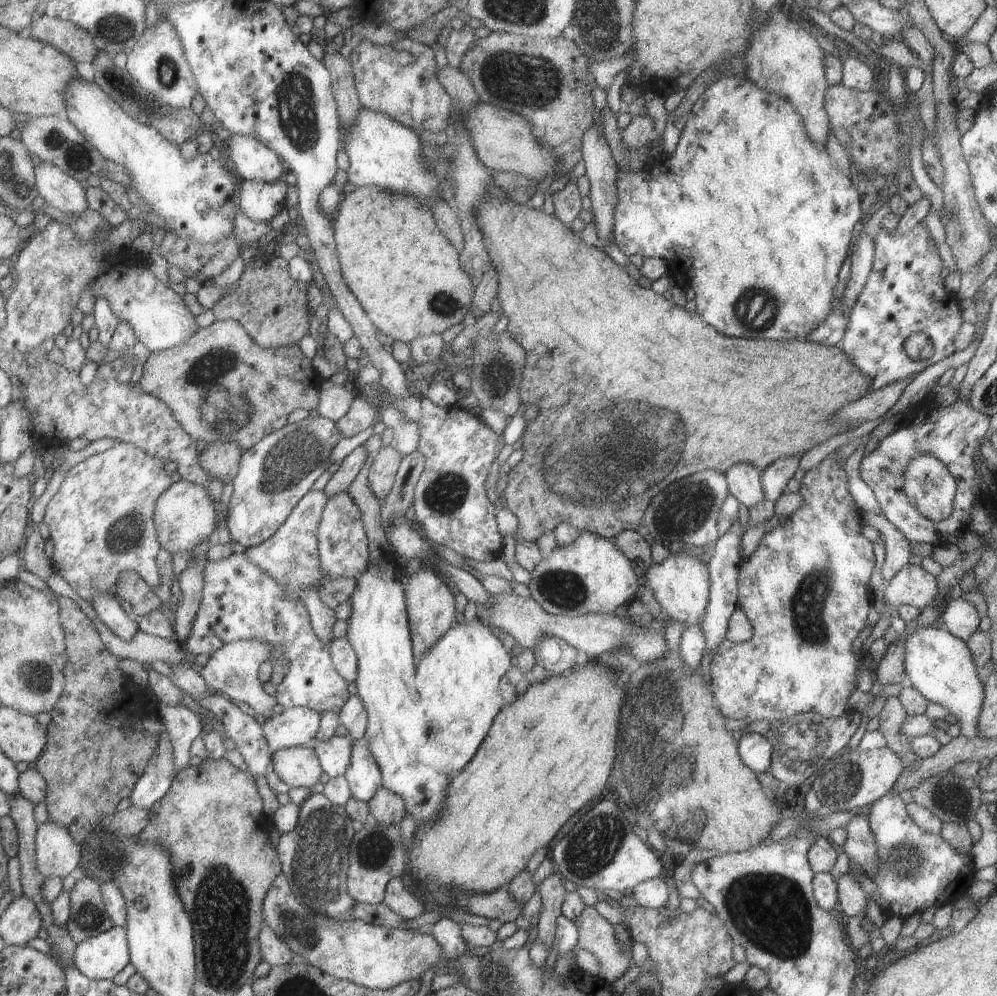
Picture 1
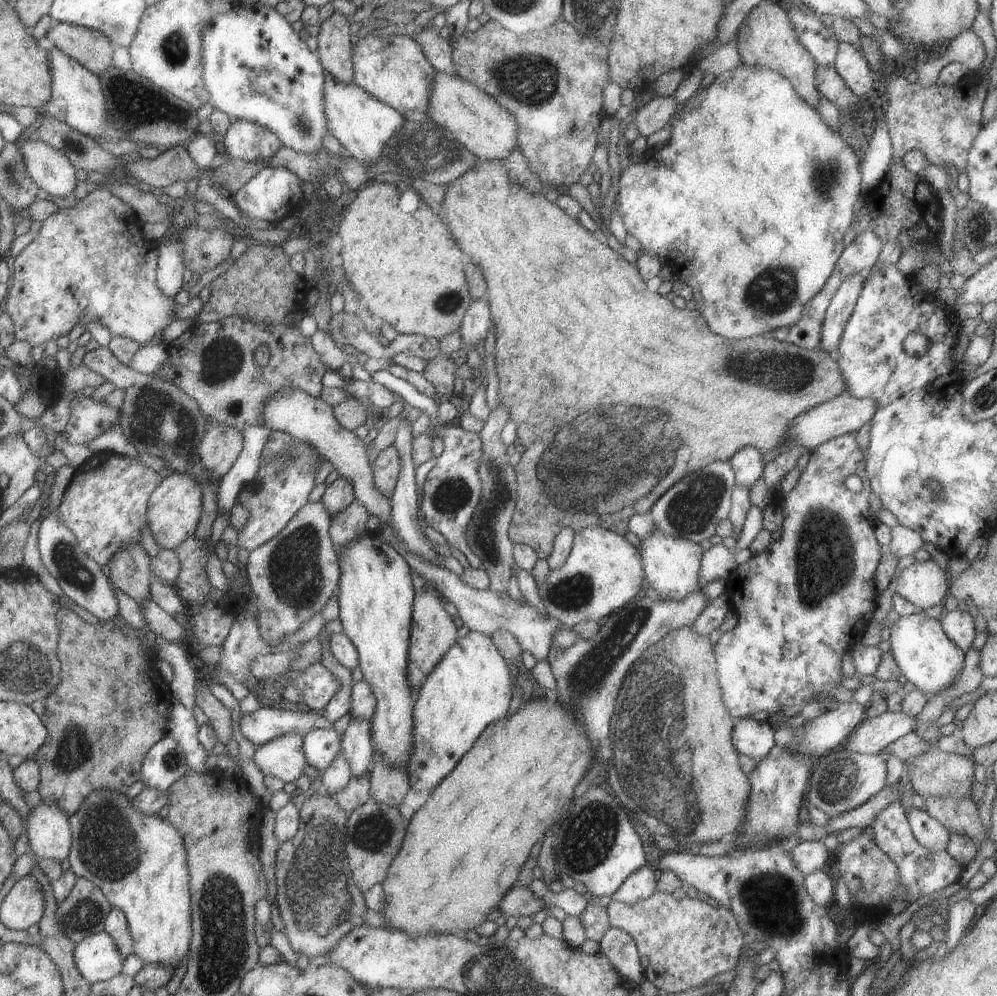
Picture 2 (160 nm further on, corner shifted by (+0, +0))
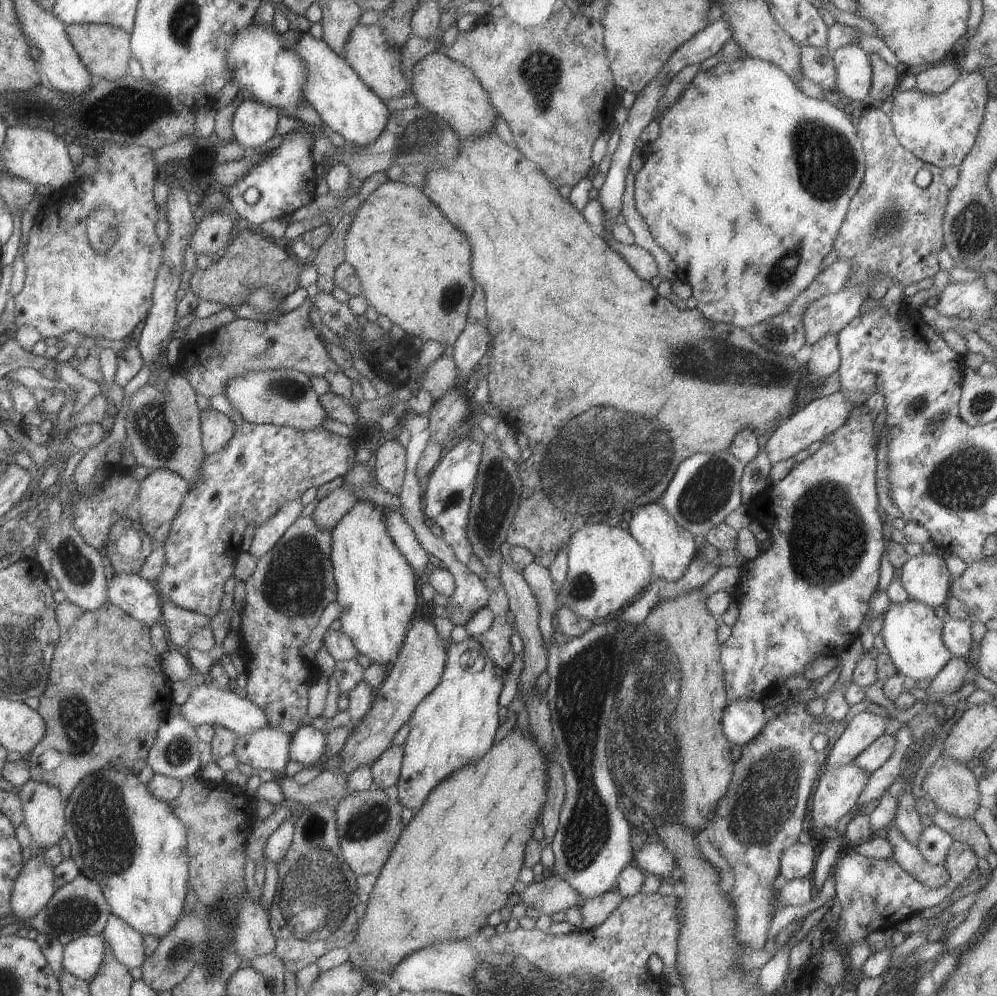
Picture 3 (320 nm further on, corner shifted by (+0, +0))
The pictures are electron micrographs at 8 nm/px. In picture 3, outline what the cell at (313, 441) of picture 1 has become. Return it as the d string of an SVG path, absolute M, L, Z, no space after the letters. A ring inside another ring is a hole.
M287 501L274 515L269 517L262 525L255 527L252 543L248 553L255 558L263 556L276 542L281 535L301 516L303 507L297 501Z

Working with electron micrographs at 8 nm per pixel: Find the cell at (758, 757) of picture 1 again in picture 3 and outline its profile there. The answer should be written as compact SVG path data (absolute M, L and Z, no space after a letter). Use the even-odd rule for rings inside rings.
M733 699L721 715L721 728L729 742L741 746L754 739L765 724L763 705L755 699Z

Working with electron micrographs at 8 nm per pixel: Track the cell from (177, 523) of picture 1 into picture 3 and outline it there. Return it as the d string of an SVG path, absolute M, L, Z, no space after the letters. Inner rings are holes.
M150 469L138 484L138 522L157 541L164 541L183 495L190 487L183 477L167 469Z

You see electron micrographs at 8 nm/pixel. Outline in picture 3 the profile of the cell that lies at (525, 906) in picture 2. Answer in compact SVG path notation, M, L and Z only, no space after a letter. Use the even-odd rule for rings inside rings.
M551 875L541 882L523 884L516 882L514 890L519 892L520 902L528 913L551 915L564 912L571 906L580 906L583 897L562 878Z

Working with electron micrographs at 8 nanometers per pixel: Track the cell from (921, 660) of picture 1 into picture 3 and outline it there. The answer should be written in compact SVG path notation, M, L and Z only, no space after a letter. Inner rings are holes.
M909 598L904 603L890 602L882 614L878 633L897 673L909 676L915 681L923 680L935 676L951 658L941 638L944 620L937 618L931 607Z

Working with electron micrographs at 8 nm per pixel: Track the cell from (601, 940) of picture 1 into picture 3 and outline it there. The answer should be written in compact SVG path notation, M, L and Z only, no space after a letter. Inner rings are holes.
M614 888L591 898L584 897L584 903L580 906L582 923L579 930L599 926L621 902L621 899L622 896Z

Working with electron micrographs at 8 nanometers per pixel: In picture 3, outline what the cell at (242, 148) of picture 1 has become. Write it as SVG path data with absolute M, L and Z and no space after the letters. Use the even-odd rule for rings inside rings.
M241 98L232 116L234 141L247 153L252 152L253 148L276 134L275 125L279 117L275 107L258 103L257 99Z

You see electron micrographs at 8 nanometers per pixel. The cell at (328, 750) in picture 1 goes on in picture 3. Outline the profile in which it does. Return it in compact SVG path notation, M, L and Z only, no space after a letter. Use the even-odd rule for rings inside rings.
M305 724L295 730L288 744L288 760L301 762L308 766L319 766L323 760L325 750L325 733Z

